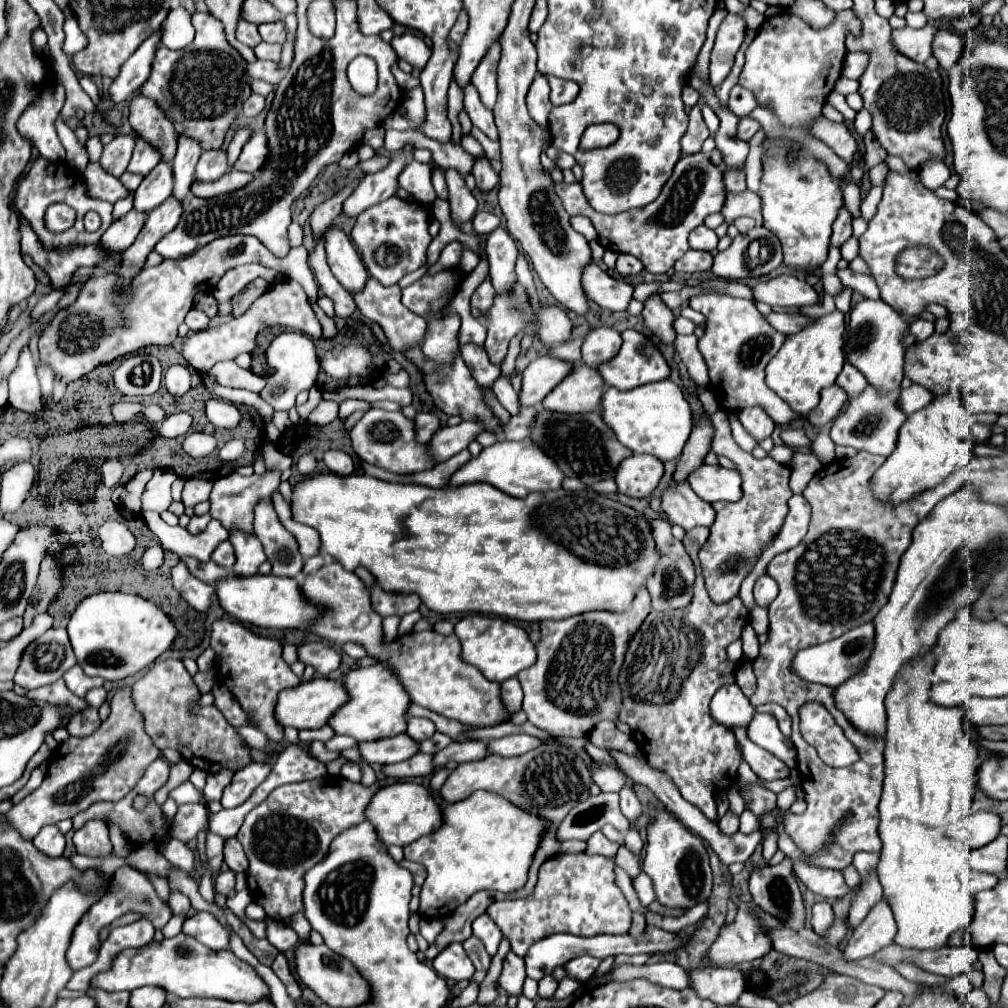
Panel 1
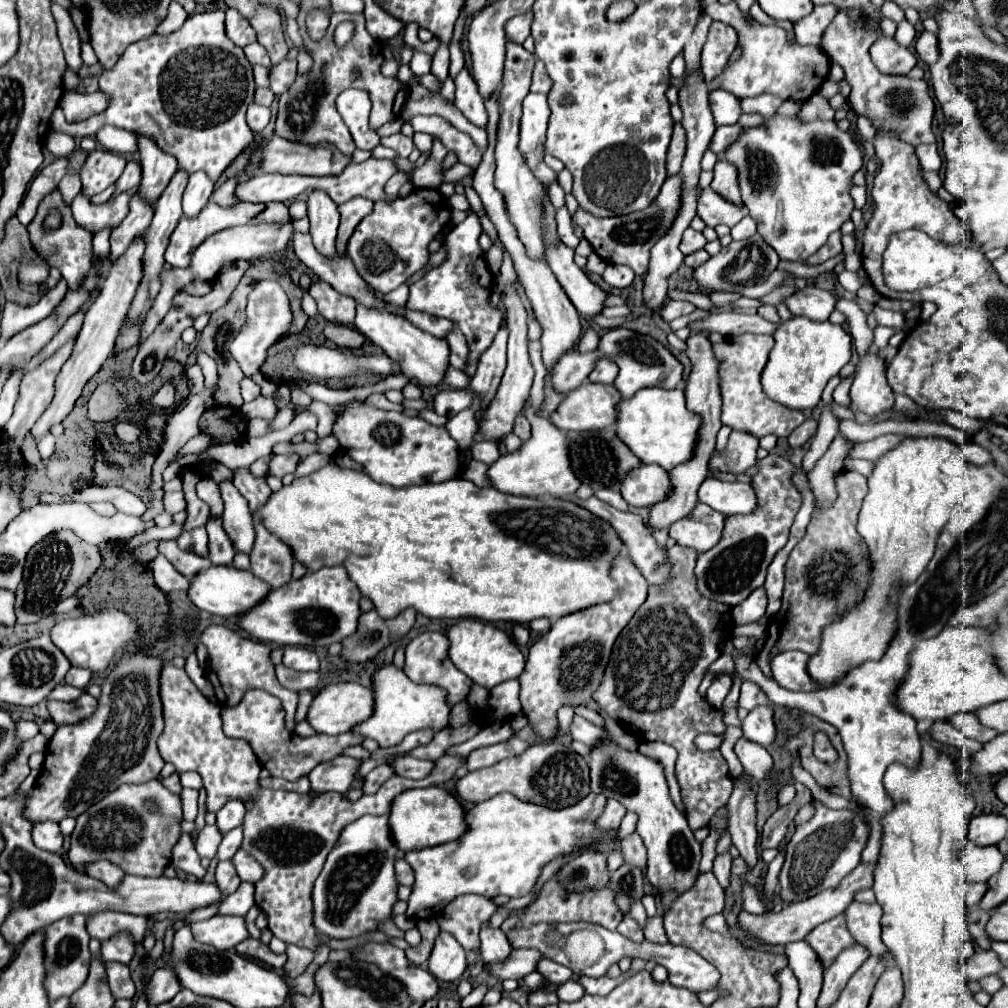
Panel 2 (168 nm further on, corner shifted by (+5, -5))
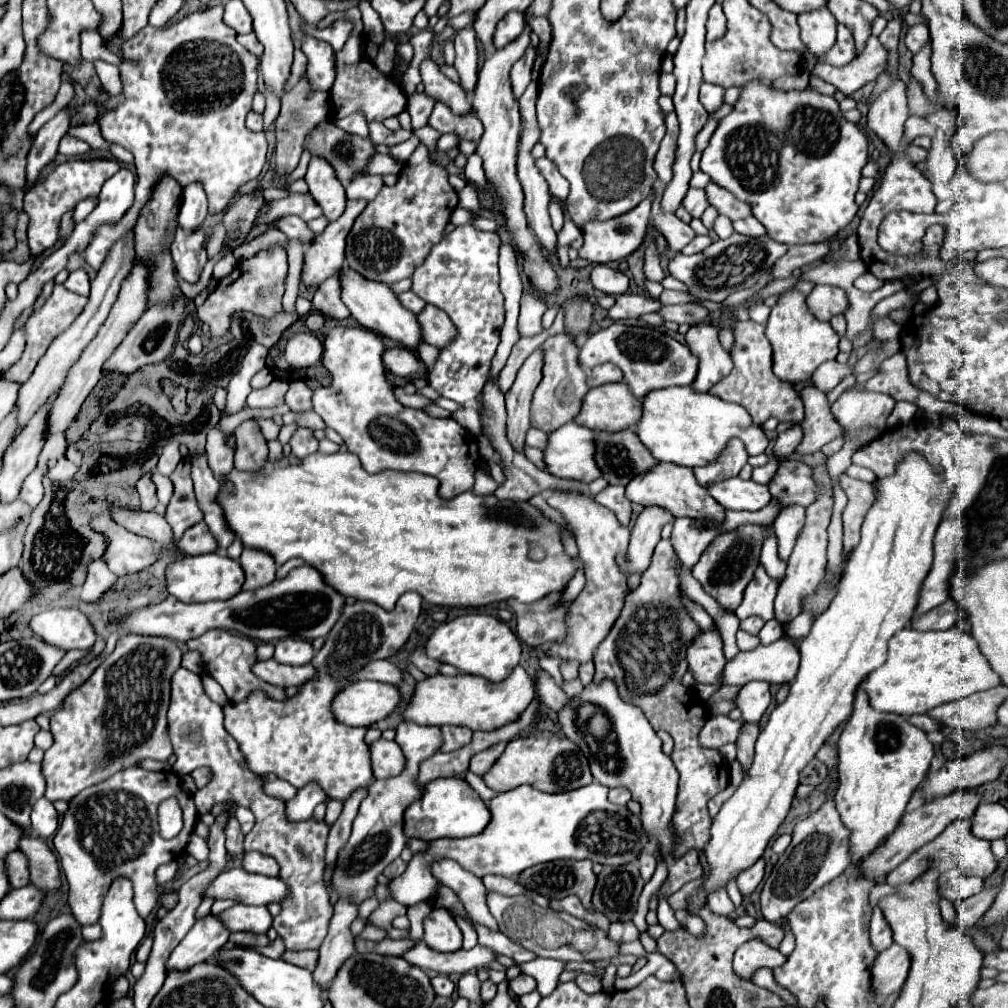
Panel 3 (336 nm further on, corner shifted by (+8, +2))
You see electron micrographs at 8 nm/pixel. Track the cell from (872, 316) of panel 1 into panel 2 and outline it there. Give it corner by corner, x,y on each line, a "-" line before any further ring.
872,350
860,364
850,388
850,410
878,416
894,408
894,392
886,382
886,364

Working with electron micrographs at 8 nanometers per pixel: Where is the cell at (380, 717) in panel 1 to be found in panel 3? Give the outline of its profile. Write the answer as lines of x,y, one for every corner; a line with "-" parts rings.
515,667
513,673
499,681
487,681
483,677
459,673
457,677
447,675
433,675
417,681
411,701
407,703
405,711
401,713
405,721
431,721
431,723
417,723
417,725
463,725
473,731
491,731
495,727
503,727
519,719
519,715
527,709
533,699
533,681
525,673
523,667

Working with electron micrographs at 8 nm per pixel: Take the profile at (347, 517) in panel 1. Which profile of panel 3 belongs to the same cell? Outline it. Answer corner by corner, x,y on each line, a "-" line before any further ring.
313,453
301,461
297,461
295,457
283,457
279,463
267,463
261,471
255,473
243,473
233,469
231,475
227,475
227,479
233,483
235,491
229,493
225,487
221,487
219,491
219,503
223,505
225,511
225,519
227,525
239,535
239,539
247,545
247,547
255,547
255,549
263,549
267,553
271,553
277,561
277,565
283,565
285,561
293,559
293,557
301,557
307,565
319,569
325,577
325,581
337,589
339,593
343,593
345,597
357,597
357,599
369,599
375,601
377,605
381,605
385,611
391,611
397,603
397,599
407,593
407,591
415,591
419,593
429,605
437,605
437,607
483,607
489,603
501,603
501,601
509,601
509,599
517,599
521,603
535,603
551,593
561,593
567,589
567,583
571,581
571,577
575,575
577,569
585,567
585,563
581,559
575,559
571,555
567,555
565,547
563,547
563,527
559,523
553,523
549,517
545,517
537,507
533,507
529,501
499,501
495,495
475,495
473,491
465,491
459,493
451,499
443,499
439,495
439,481
435,477
429,475
413,475
413,473
377,473
371,475
363,469
359,457
355,457
355,453
333,453
333,455
323,455
323,453

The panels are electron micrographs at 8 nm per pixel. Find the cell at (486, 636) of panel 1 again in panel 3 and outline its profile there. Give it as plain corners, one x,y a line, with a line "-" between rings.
461,615
451,621
441,623
427,643
427,655
433,659
443,659
443,663
455,665
461,673
485,677
489,681
503,681
521,659
521,643
507,623
491,615

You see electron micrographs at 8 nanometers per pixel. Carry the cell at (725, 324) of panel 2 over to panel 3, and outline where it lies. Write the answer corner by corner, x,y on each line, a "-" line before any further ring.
685,303
685,305
667,305
659,311
659,315
663,315
665,321
673,321
673,323
687,323
687,325
697,325
707,321
707,317
711,315
709,309
705,309
703,305
697,303

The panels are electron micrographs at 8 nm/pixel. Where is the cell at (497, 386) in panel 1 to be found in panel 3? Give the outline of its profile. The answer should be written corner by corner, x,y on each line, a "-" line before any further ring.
531,427
531,429
527,431
527,437
525,437
525,443
527,443
527,445
533,445
533,447
537,447
537,449
543,449
545,441
547,441
547,437
545,437
545,433
543,433
541,429

